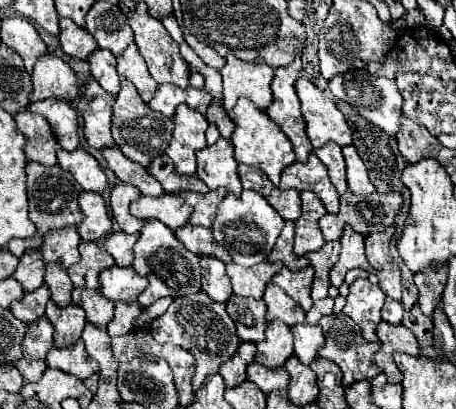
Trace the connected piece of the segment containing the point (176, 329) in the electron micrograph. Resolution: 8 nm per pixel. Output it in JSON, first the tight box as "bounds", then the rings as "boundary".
{"bounds":[149,291,239,391],"boundary":[[[203,291],[173,299],[169,309],[149,325],[149,331],[157,343],[175,343],[187,349],[195,357],[195,377],[193,377],[195,391],[201,387],[201,383],[209,375],[215,375],[219,371],[221,363],[229,361],[239,349],[239,339],[235,335],[235,323],[227,315],[225,305],[213,301]]]}

